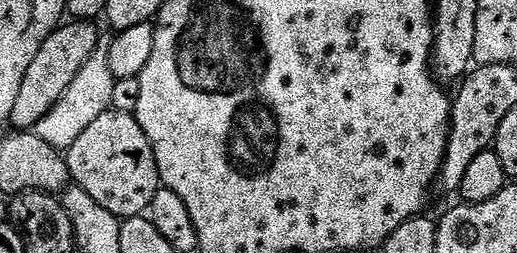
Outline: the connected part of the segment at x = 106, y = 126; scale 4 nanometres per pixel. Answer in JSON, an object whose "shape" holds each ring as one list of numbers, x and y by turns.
{"shape":[[110,108,99,120,87,127,87,132,71,144,67,152,70,179,87,192,107,212,122,220,144,215,155,192,162,189,155,152,132,114]]}

